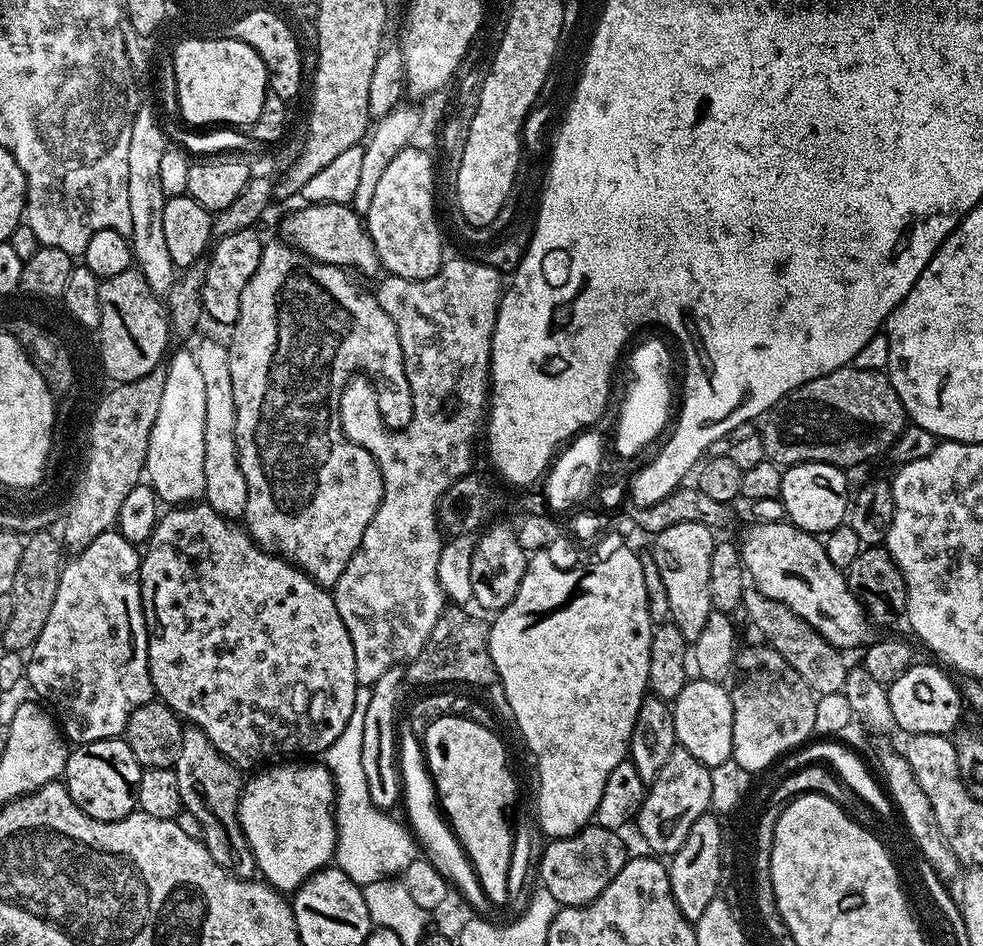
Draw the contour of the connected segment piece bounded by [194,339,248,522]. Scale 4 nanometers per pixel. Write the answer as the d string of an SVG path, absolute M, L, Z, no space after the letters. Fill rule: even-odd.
M222 339L204 340L194 348L195 358L199 372L203 375L203 382L206 389L206 424L203 431L206 450L203 459L205 470L205 490L203 499L218 514L222 514L227 520L239 521L246 510L246 474L242 474L242 466L236 449L236 407L234 406L234 382L230 378L230 354L228 345Z

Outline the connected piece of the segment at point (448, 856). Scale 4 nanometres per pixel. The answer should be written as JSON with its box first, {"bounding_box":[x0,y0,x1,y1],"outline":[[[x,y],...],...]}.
{"bounding_box":[398,722,490,914],"outline":[[[408,722],[401,723],[398,728],[398,767],[401,771],[402,800],[408,814],[407,823],[419,842],[419,845],[430,852],[435,858],[441,872],[465,897],[473,909],[484,914],[490,908],[488,896],[481,888],[480,880],[472,868],[467,852],[457,839],[456,833],[452,831],[451,825],[442,815],[436,795],[435,784],[428,772],[427,761],[423,756],[423,747],[419,737],[415,735]]]}

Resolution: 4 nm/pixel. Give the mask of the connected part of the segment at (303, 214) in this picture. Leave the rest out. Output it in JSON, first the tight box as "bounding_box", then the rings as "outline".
{"bounding_box":[283,204,381,276],"outline":[[[309,204],[292,212],[284,220],[283,239],[305,252],[312,260],[323,264],[343,266],[345,269],[357,268],[364,276],[372,276],[381,271],[378,250],[370,238],[361,213],[354,211],[347,204]]]}

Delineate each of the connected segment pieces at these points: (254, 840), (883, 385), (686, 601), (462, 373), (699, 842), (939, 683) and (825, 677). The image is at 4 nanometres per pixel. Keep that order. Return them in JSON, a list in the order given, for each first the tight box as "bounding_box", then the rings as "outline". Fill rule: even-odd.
[{"bounding_box":[240,762,336,894],"outline":[[[276,762],[260,770],[257,776],[249,775],[240,790],[240,825],[256,859],[257,873],[277,892],[292,894],[315,872],[333,863],[336,855],[336,784],[332,781],[332,771],[323,762]]]},{"bounding_box":[762,366,908,470],"outline":[[[845,366],[795,388],[768,409],[762,420],[764,455],[781,466],[822,462],[852,470],[879,448],[891,448],[908,423],[902,402],[884,372]]]},{"bounding_box":[650,522,717,642],"outline":[[[678,522],[678,526],[655,533],[651,540],[650,558],[666,585],[671,623],[682,630],[682,638],[689,642],[696,640],[706,627],[706,618],[714,611],[710,602],[710,554],[714,554],[717,537],[713,529],[702,526],[702,522]]]},{"bounding_box":[334,258,502,686],"outline":[[[465,258],[465,260],[445,259],[444,265],[438,270],[438,274],[434,274],[425,280],[411,280],[410,278],[398,278],[389,275],[385,275],[383,279],[384,281],[377,288],[374,288],[374,295],[378,306],[382,306],[382,310],[386,310],[386,314],[390,314],[390,322],[394,322],[396,327],[398,342],[402,346],[402,358],[406,366],[406,382],[410,382],[410,394],[414,398],[414,414],[406,427],[389,430],[386,434],[382,434],[382,438],[378,438],[378,442],[374,442],[374,446],[367,448],[368,453],[376,460],[378,470],[382,474],[382,486],[384,487],[382,502],[378,506],[370,526],[366,526],[358,550],[352,555],[346,570],[342,570],[338,582],[334,585],[338,614],[350,634],[350,642],[354,642],[356,682],[360,686],[370,686],[378,678],[382,678],[382,674],[386,674],[386,670],[407,665],[409,661],[415,659],[423,650],[424,644],[430,636],[431,630],[434,629],[434,624],[438,622],[439,616],[444,613],[446,597],[442,586],[438,582],[438,556],[442,545],[442,533],[436,519],[436,507],[442,498],[442,494],[446,494],[446,490],[455,480],[461,480],[461,478],[473,471],[472,447],[476,444],[476,435],[479,432],[481,435],[482,429],[485,427],[486,413],[490,408],[492,335],[494,334],[494,322],[496,321],[502,295],[502,283],[500,284],[502,273],[485,264],[479,264],[477,260],[471,258]]]},{"bounding_box":[668,814,725,922],"outline":[[[706,814],[690,826],[690,834],[686,834],[686,842],[672,855],[668,864],[668,877],[674,894],[674,902],[678,910],[687,920],[695,922],[702,918],[702,910],[717,899],[721,891],[721,846],[725,829],[720,829],[721,817],[716,814]]]},{"bounding_box":[887,662,966,736],"outline":[[[916,662],[893,684],[887,685],[890,710],[894,713],[894,722],[899,731],[908,732],[907,734],[912,736],[918,734],[948,736],[956,731],[961,723],[960,715],[966,712],[966,701],[958,684],[956,688],[955,682],[947,676],[949,673],[943,667],[940,668]]]},{"bounding_box":[742,590,849,693],"outline":[[[755,590],[745,591],[742,612],[752,619],[753,626],[768,639],[765,640],[767,647],[782,654],[782,658],[786,658],[786,662],[790,662],[790,666],[794,666],[794,670],[798,670],[800,677],[812,687],[813,693],[843,693],[849,670],[849,665],[844,664],[845,653],[826,642],[826,638],[822,638],[822,634],[818,634],[814,626],[798,618],[798,614],[794,614],[794,610],[790,610],[782,602],[774,602],[774,598],[766,598]]]}]

